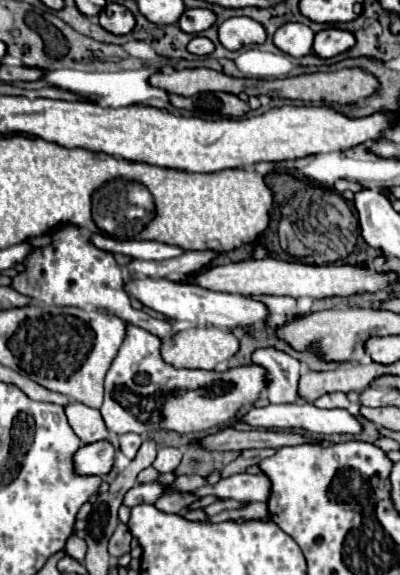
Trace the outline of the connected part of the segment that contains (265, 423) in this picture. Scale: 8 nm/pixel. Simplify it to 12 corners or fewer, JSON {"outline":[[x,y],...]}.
{"outline":[[313,403],[251,407],[253,427],[359,435],[361,421],[347,409]]}

